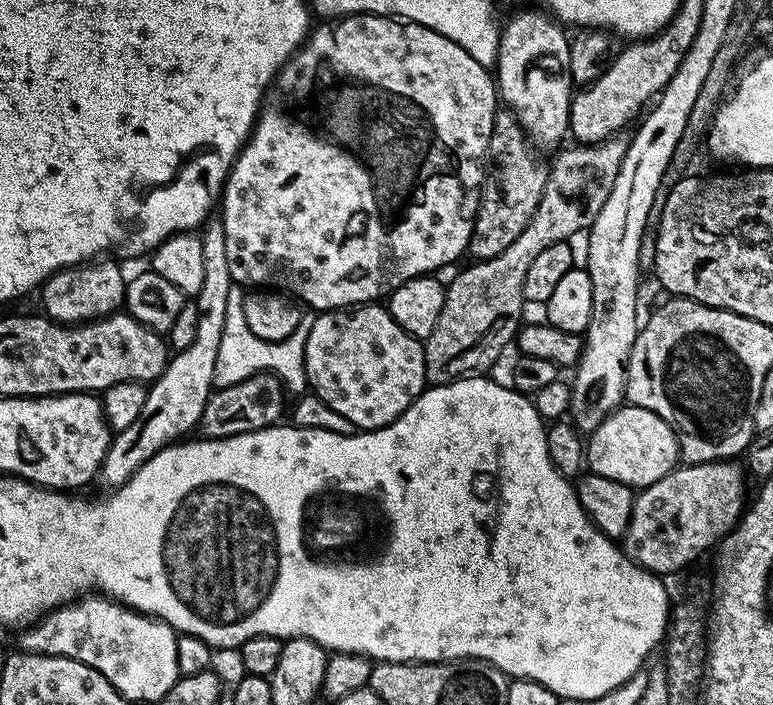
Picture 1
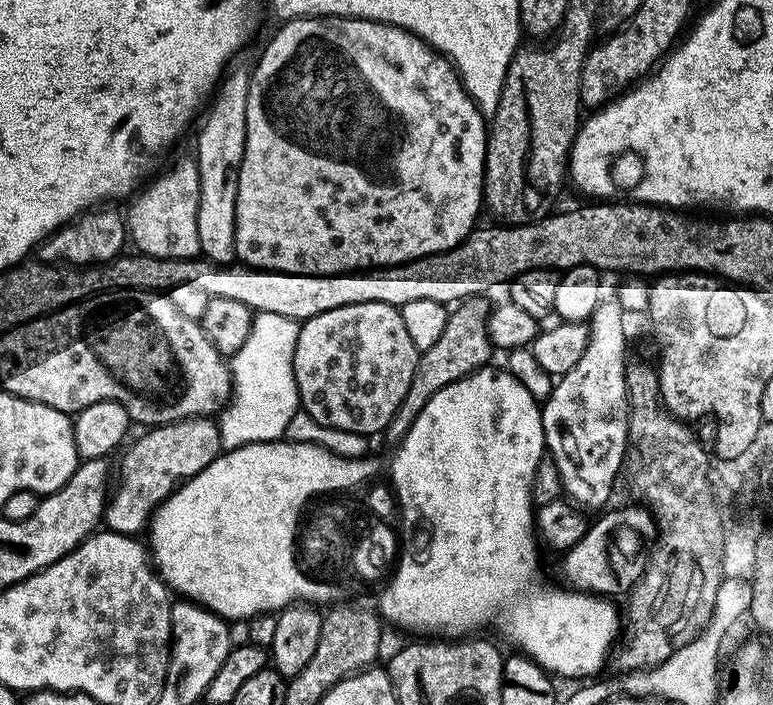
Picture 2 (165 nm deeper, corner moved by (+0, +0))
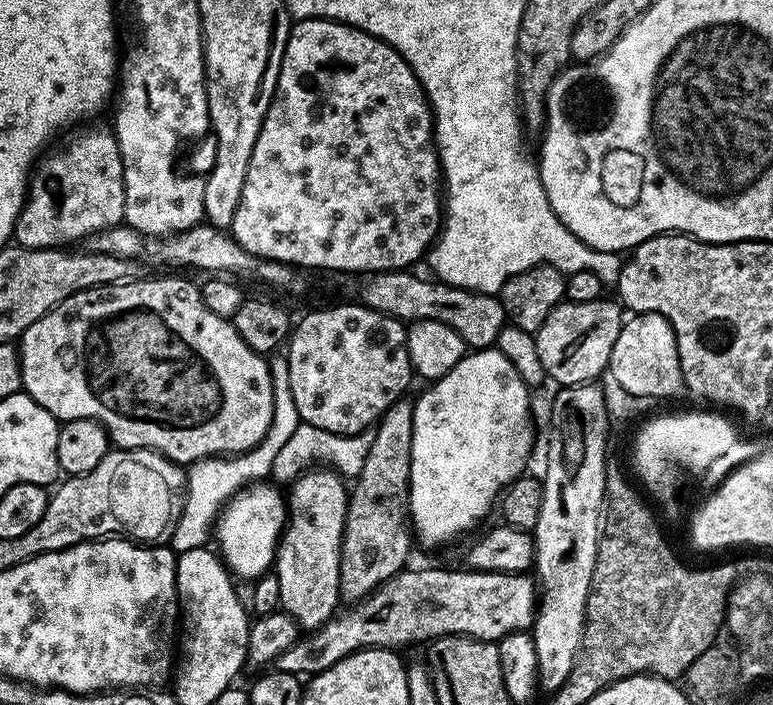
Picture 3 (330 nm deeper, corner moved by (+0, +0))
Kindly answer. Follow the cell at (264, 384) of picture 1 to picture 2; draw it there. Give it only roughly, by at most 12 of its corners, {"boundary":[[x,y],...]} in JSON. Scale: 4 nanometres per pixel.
{"boundary":[[217,421],[158,424],[123,449],[103,523],[143,533],[222,451]]}

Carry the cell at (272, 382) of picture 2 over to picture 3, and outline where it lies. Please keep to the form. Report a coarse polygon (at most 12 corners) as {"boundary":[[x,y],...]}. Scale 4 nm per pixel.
{"boundary":[[271,357],[274,416],[248,452],[186,468],[184,513],[170,541],[203,548],[241,488],[271,477],[301,418],[288,362]]}

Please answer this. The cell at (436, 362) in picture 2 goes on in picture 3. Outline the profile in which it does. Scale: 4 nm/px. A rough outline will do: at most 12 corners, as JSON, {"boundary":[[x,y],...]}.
{"boundary":[[416,409],[375,425],[348,497],[340,598],[405,571]]}

